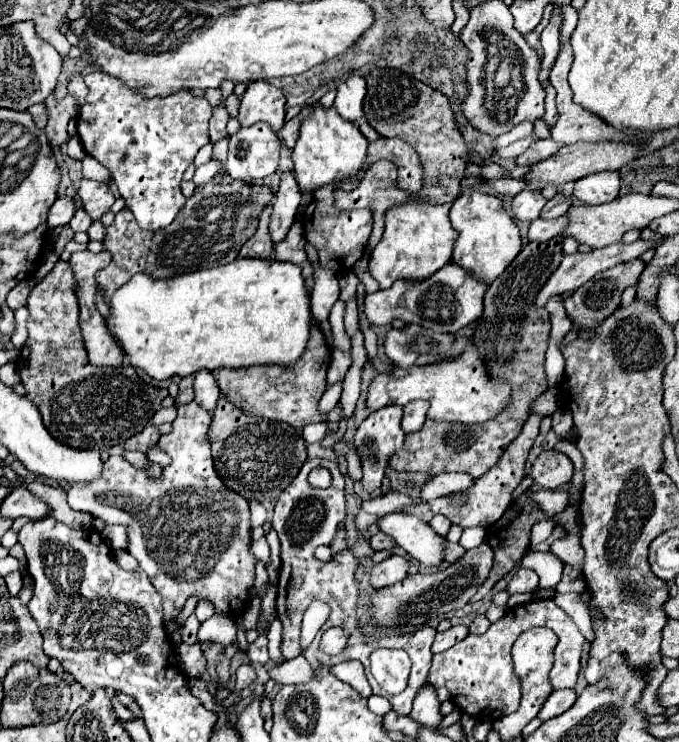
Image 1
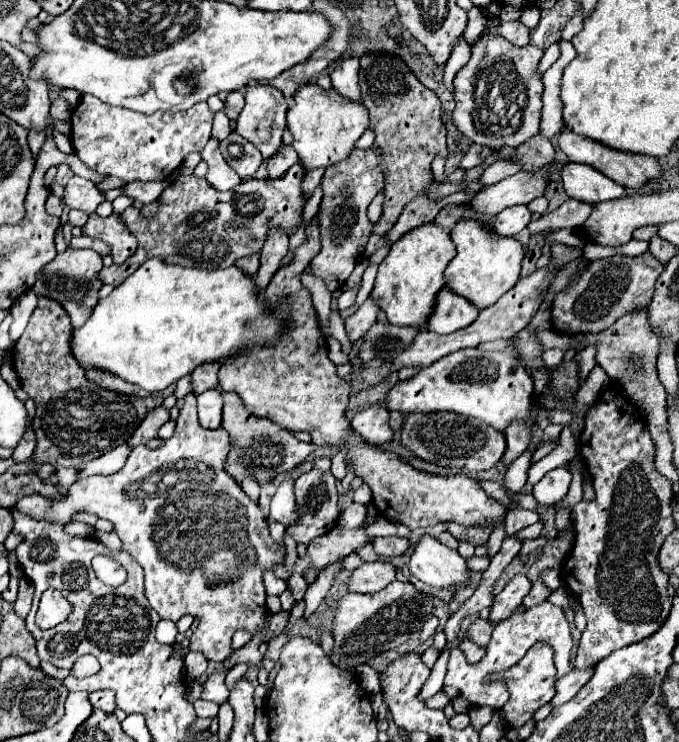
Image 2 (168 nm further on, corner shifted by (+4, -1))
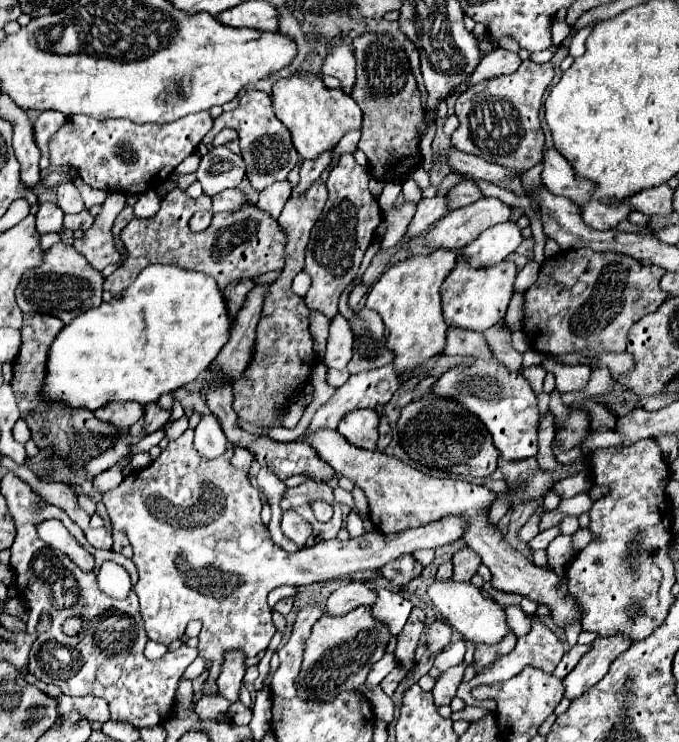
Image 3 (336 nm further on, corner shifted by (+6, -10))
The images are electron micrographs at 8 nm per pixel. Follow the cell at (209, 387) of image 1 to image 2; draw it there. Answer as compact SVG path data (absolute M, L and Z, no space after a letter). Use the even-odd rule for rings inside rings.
M208 390L198 394L198 416L204 428L218 428L222 420L222 394L220 390Z

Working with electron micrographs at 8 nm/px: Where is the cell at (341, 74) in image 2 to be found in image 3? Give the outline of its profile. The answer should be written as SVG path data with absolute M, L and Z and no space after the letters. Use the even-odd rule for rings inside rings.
M336 45L324 57L322 73L338 77L342 81L342 89L350 93L354 87L354 67L356 67L354 51L348 45Z

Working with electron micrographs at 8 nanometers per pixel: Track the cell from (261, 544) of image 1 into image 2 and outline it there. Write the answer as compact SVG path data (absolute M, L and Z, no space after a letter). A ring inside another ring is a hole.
M264 572L264 586L266 586L266 594L280 596L288 586L284 580L276 578L272 572Z

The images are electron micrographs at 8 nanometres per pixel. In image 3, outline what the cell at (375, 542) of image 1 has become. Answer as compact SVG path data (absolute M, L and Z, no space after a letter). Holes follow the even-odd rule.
M402 555L394 561L390 561L386 567L382 567L382 575L388 583L392 583L394 587L406 585L412 579L416 579L422 573L422 565L412 557L412 555Z

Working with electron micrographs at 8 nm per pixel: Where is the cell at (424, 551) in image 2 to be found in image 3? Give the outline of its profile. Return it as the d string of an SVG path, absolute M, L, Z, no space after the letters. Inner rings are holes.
M432 579L428 595L432 603L440 609L444 619L454 627L454 631L458 631L466 641L472 641L474 645L498 645L510 631L504 607L498 605L496 601L488 601L486 597L482 597L480 589L472 587L472 583L460 583L452 579L448 581Z

